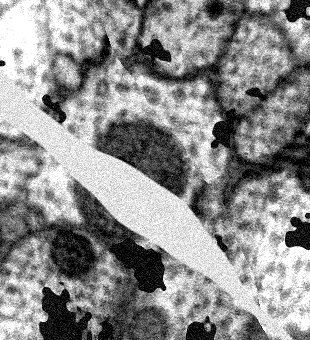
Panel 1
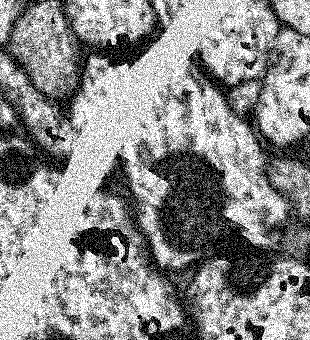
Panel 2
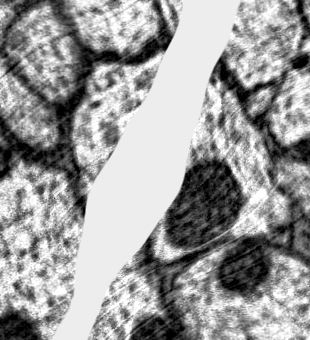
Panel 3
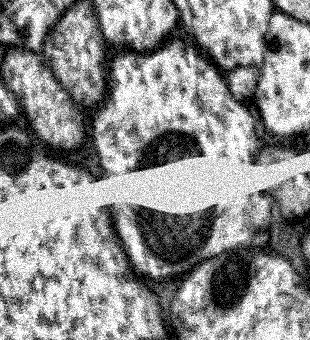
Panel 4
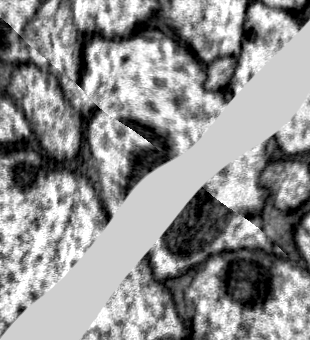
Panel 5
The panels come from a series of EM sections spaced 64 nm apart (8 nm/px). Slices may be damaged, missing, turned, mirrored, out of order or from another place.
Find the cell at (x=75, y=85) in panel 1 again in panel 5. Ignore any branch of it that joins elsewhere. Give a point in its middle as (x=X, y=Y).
(x=221, y=71)

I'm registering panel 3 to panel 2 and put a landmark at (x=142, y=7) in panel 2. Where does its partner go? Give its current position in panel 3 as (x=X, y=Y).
(x=149, y=14)

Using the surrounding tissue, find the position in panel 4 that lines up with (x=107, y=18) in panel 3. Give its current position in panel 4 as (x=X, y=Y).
(x=124, y=11)

